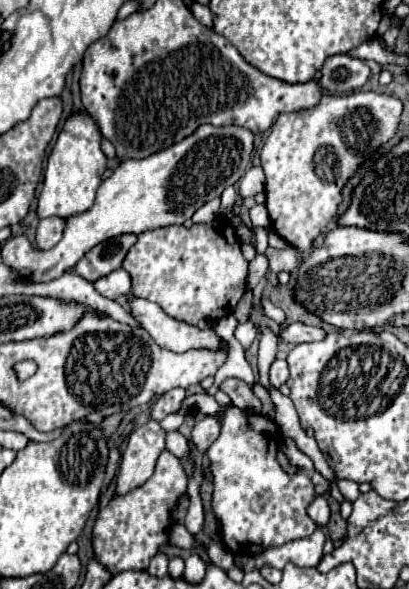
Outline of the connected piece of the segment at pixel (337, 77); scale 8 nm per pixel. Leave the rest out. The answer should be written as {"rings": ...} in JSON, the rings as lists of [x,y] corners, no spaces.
{"rings":[[[332,55],[324,61],[320,73],[322,73],[320,77],[322,87],[338,95],[360,89],[370,77],[370,67],[366,65],[366,61],[350,55]]]}

